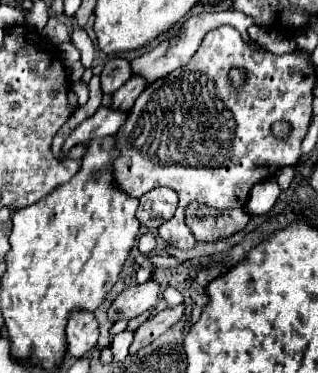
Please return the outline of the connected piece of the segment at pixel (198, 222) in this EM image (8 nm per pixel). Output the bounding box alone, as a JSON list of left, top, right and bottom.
[185,203,249,241]

